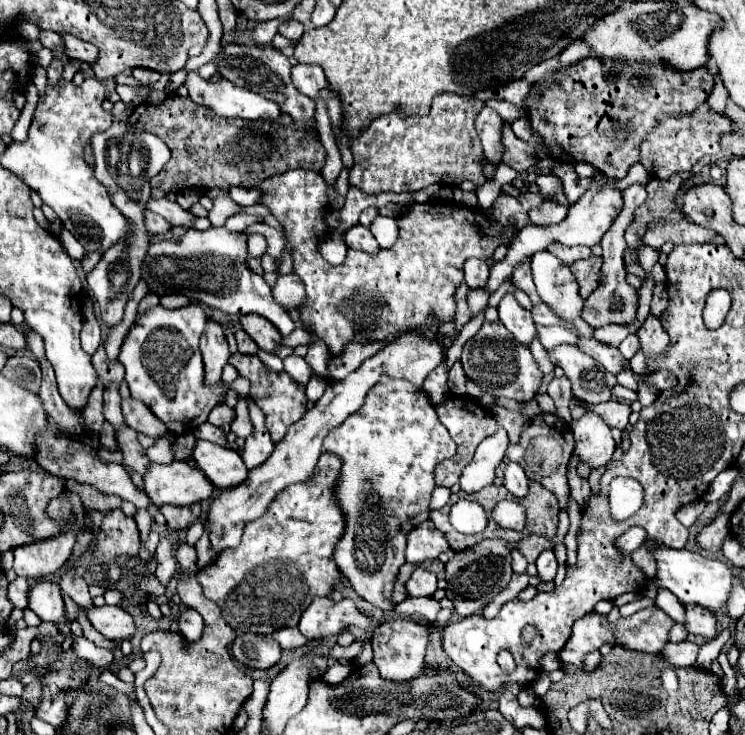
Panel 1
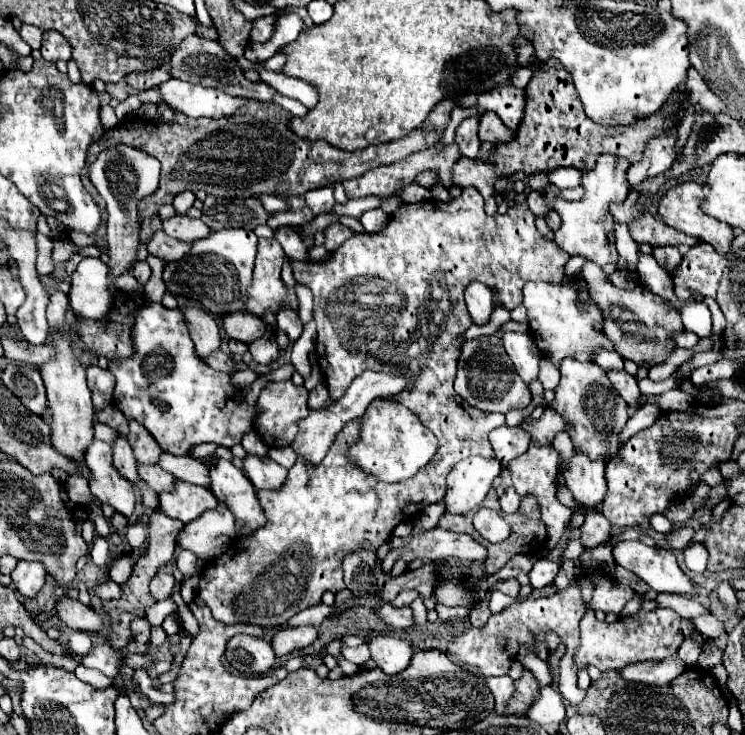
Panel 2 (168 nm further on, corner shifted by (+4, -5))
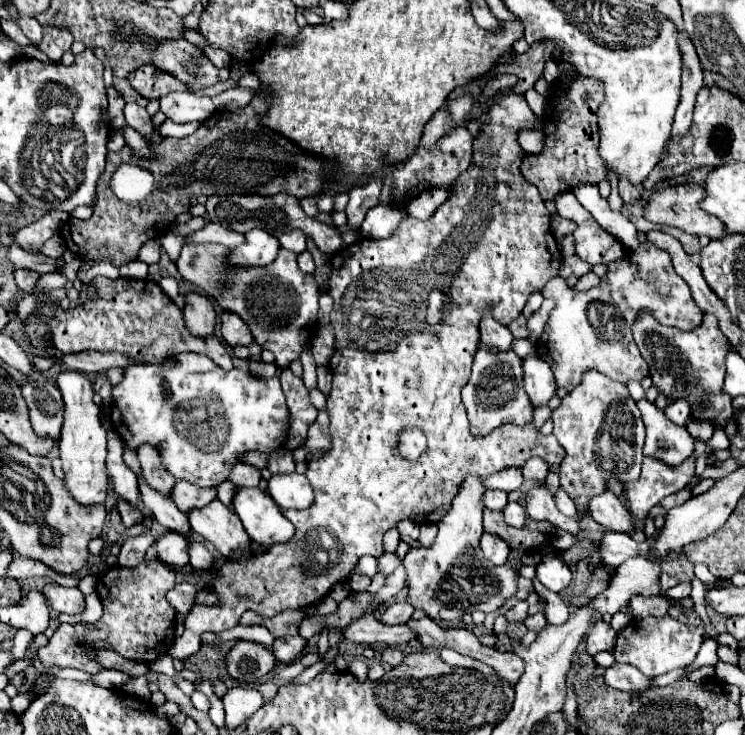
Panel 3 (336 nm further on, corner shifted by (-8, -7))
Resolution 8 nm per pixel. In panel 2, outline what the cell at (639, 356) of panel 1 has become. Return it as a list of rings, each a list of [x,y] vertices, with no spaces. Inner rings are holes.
[[[674,375],[661,382],[653,382],[648,377],[645,379],[638,379],[636,377],[636,379],[641,393],[646,395],[659,395],[680,386],[680,382]]]

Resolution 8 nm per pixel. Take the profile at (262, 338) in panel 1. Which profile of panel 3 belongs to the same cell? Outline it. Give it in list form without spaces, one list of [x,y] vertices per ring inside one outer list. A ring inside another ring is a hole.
[[[230,311],[222,313],[222,337],[232,347],[254,343],[250,327],[236,313],[230,313]]]

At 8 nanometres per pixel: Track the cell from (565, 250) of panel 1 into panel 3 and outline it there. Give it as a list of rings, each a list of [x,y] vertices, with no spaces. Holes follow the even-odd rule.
[[[498,75],[496,79],[490,79],[488,85],[484,87],[484,93],[480,97],[480,103],[486,103],[488,99],[492,101],[490,109],[488,109],[488,117],[490,117],[490,125],[484,127],[480,131],[480,135],[474,139],[474,145],[476,145],[476,153],[474,153],[474,159],[472,159],[472,165],[466,169],[464,175],[460,175],[452,185],[450,185],[450,197],[446,203],[442,203],[434,215],[426,221],[420,221],[412,215],[408,215],[404,219],[404,225],[400,225],[400,231],[396,231],[390,239],[384,239],[384,241],[376,241],[376,239],[360,239],[356,243],[352,243],[348,249],[344,249],[342,253],[336,253],[332,259],[330,259],[330,265],[332,265],[332,273],[330,273],[330,279],[328,279],[328,295],[334,299],[334,309],[332,309],[332,327],[334,327],[334,333],[336,333],[336,353],[332,355],[330,359],[330,371],[334,375],[334,381],[332,381],[332,391],[328,395],[328,413],[330,413],[330,447],[324,451],[324,455],[308,461],[308,469],[306,469],[306,477],[314,489],[314,503],[308,507],[308,509],[284,509],[282,515],[288,517],[288,521],[294,523],[296,527],[296,533],[290,541],[286,543],[276,543],[272,545],[266,553],[252,553],[252,557],[248,557],[244,563],[236,563],[236,561],[226,561],[220,571],[212,577],[212,589],[216,591],[218,595],[218,605],[194,605],[192,611],[188,613],[186,617],[186,623],[184,623],[184,635],[174,639],[172,647],[170,647],[170,655],[172,657],[178,657],[178,659],[184,659],[184,657],[190,657],[194,655],[198,649],[200,649],[200,635],[204,631],[226,631],[230,627],[234,627],[240,619],[240,615],[246,611],[246,609],[252,609],[256,611],[258,615],[262,617],[276,617],[280,611],[286,611],[286,609],[306,609],[314,603],[318,603],[322,597],[328,595],[328,591],[336,585],[336,583],[342,583],[346,581],[346,577],[350,575],[350,571],[354,569],[354,565],[358,563],[358,559],[362,555],[384,555],[384,545],[382,545],[382,537],[388,529],[394,529],[402,519],[414,519],[414,523],[418,525],[428,525],[428,523],[438,523],[444,513],[448,511],[448,505],[452,503],[452,497],[456,495],[456,489],[460,487],[460,481],[464,481],[464,477],[468,473],[480,473],[480,475],[492,475],[492,473],[498,473],[506,467],[522,467],[530,457],[540,457],[548,463],[548,467],[558,467],[562,461],[564,461],[564,449],[562,445],[556,441],[554,435],[542,435],[534,423],[528,423],[524,427],[516,427],[516,425],[504,425],[504,427],[498,427],[494,429],[492,433],[488,435],[472,435],[470,431],[470,421],[468,421],[468,413],[464,409],[464,403],[462,403],[462,397],[460,397],[460,389],[468,383],[468,377],[470,377],[470,367],[472,367],[472,359],[474,359],[474,353],[480,345],[480,333],[478,333],[478,323],[480,323],[480,317],[486,309],[486,305],[494,303],[494,317],[508,325],[512,319],[516,319],[528,297],[536,291],[542,291],[542,287],[560,273],[560,265],[562,265],[562,255],[558,251],[558,245],[556,245],[556,239],[550,231],[550,217],[548,217],[548,209],[538,193],[538,189],[534,185],[530,185],[524,175],[520,173],[520,161],[524,157],[524,151],[522,147],[518,145],[516,141],[516,135],[520,129],[542,129],[542,121],[536,119],[536,115],[530,111],[524,95],[504,95],[500,99],[496,99],[496,93],[500,91],[508,91],[512,85],[516,83],[516,75]],[[404,425],[416,425],[416,427],[422,427],[426,437],[428,437],[428,453],[422,457],[422,461],[414,461],[414,463],[408,463],[408,461],[402,461],[398,457],[398,451],[396,451],[396,437],[398,437],[398,431],[404,427]]]

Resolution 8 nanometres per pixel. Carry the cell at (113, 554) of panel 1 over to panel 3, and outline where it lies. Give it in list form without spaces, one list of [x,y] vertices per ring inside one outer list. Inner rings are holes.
[[[118,501],[118,511],[120,511],[122,523],[124,523],[126,527],[132,527],[134,523],[140,523],[140,521],[144,519],[144,515],[142,515],[138,509],[134,509],[132,505],[128,505],[126,501]]]

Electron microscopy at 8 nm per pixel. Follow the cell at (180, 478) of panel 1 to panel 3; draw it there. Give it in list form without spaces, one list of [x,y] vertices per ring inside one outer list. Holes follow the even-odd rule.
[[[220,499],[188,511],[188,521],[192,531],[210,541],[226,559],[244,561],[244,557],[252,555],[250,537],[244,531],[240,517]]]

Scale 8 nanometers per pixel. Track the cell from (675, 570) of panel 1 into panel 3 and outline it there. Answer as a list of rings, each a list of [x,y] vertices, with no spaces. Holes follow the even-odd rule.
[[[606,533],[600,541],[600,561],[616,569],[630,557],[652,557],[652,547],[648,541],[636,543],[628,533]]]

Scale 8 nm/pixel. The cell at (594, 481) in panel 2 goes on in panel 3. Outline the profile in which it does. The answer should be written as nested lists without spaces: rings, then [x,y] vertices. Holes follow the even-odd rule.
[[[610,489],[600,495],[590,497],[588,509],[590,509],[592,519],[606,529],[612,529],[612,531],[630,531],[632,529],[632,517],[628,509]]]

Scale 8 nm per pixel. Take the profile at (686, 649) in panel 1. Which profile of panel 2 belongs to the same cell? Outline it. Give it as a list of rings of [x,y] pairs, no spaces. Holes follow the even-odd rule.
[[[672,655],[664,661],[646,661],[646,663],[634,663],[626,665],[620,669],[620,677],[624,681],[634,681],[634,683],[644,683],[644,685],[668,685],[672,679],[676,679],[686,665],[680,661],[678,655]]]

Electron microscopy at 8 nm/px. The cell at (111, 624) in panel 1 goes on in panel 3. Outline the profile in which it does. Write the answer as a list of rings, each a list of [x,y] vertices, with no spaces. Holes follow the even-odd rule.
[[[48,583],[42,593],[48,599],[48,605],[58,611],[58,613],[68,613],[68,615],[80,615],[84,613],[84,595],[78,587],[60,587],[56,583]]]

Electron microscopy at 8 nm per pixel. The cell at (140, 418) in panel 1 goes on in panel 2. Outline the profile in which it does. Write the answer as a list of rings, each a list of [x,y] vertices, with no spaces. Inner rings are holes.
[[[136,421],[130,423],[130,433],[128,433],[128,443],[134,451],[134,459],[138,465],[156,465],[160,459],[160,445],[152,439],[152,435]]]

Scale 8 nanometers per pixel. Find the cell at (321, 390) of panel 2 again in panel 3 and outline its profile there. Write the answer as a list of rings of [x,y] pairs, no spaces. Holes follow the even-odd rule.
[[[322,409],[318,411],[316,423],[308,429],[308,437],[304,447],[294,451],[296,461],[310,461],[312,457],[318,457],[322,449],[328,447],[328,411]]]

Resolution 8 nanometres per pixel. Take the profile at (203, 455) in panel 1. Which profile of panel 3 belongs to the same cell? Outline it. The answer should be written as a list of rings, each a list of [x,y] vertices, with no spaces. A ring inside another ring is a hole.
[[[238,487],[232,505],[254,543],[270,547],[288,541],[294,533],[294,525],[260,487]]]

